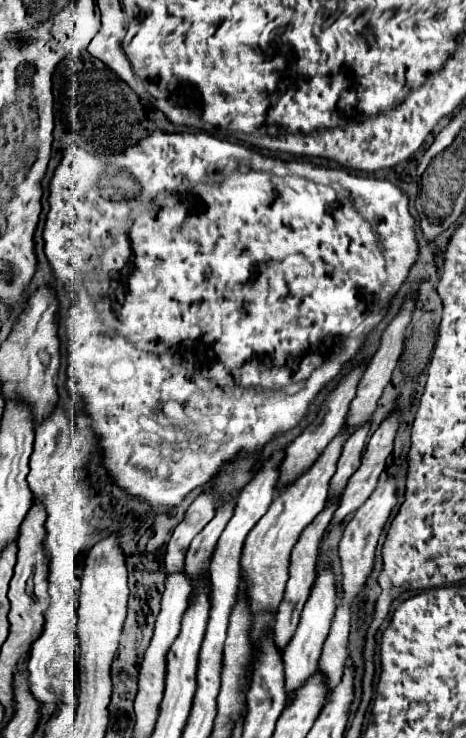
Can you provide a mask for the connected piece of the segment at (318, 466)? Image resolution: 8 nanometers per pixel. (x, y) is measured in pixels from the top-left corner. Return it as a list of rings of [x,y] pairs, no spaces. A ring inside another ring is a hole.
[[[344,426],[332,438],[332,444],[324,448],[324,454],[316,458],[314,466],[310,466],[292,486],[284,486],[284,490],[276,490],[276,496],[268,508],[268,512],[256,522],[256,526],[250,530],[244,550],[242,550],[242,560],[240,566],[244,570],[244,576],[248,580],[248,598],[250,598],[250,608],[254,612],[254,626],[252,626],[252,642],[254,642],[254,652],[258,646],[258,636],[274,624],[274,614],[276,608],[282,600],[282,592],[288,580],[288,558],[290,550],[296,544],[302,528],[322,510],[324,500],[328,496],[328,482],[332,474],[336,472],[336,462],[340,458],[340,450],[346,442],[348,434],[344,434]]]

